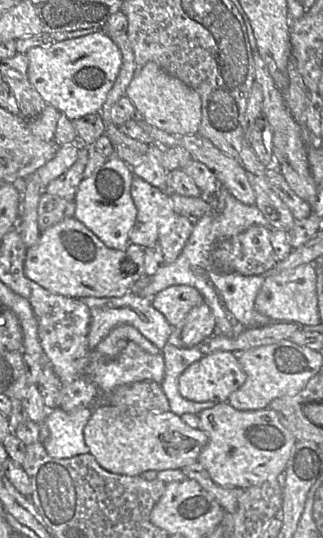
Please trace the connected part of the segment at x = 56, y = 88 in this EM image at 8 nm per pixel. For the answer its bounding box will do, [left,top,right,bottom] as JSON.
[25,31,122,121]

